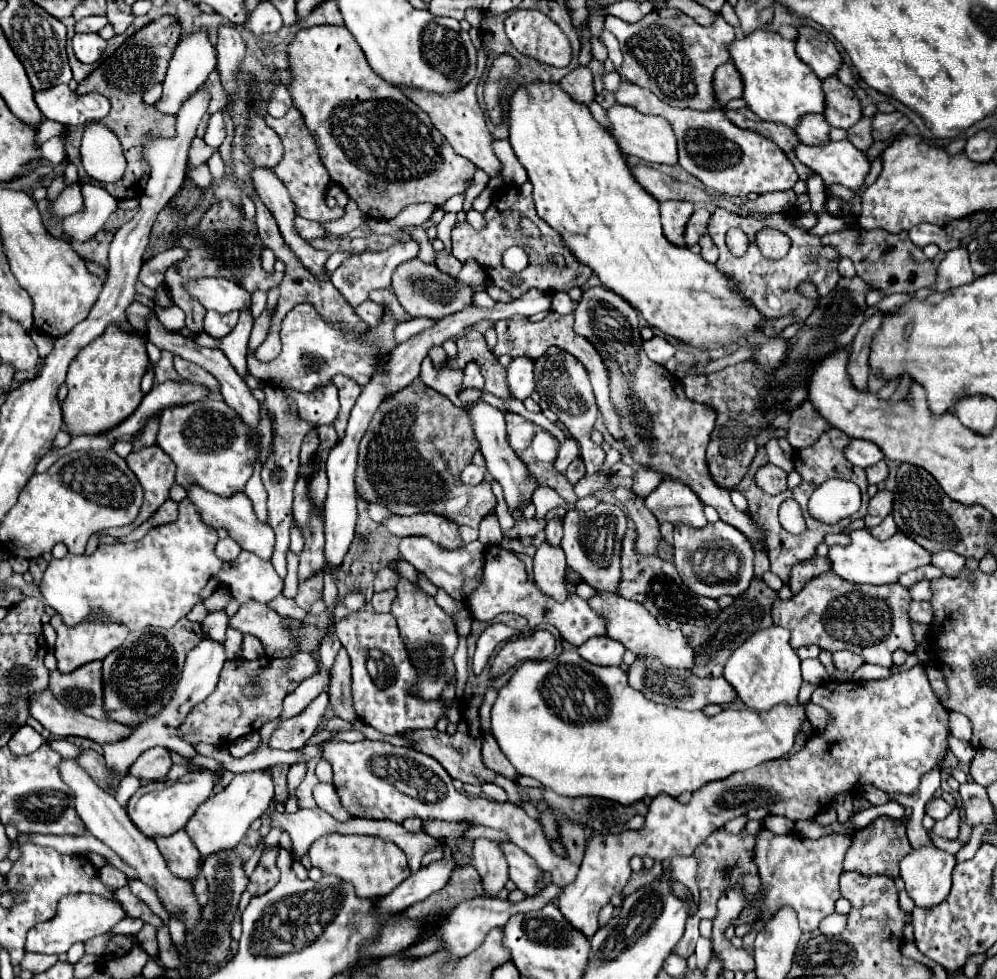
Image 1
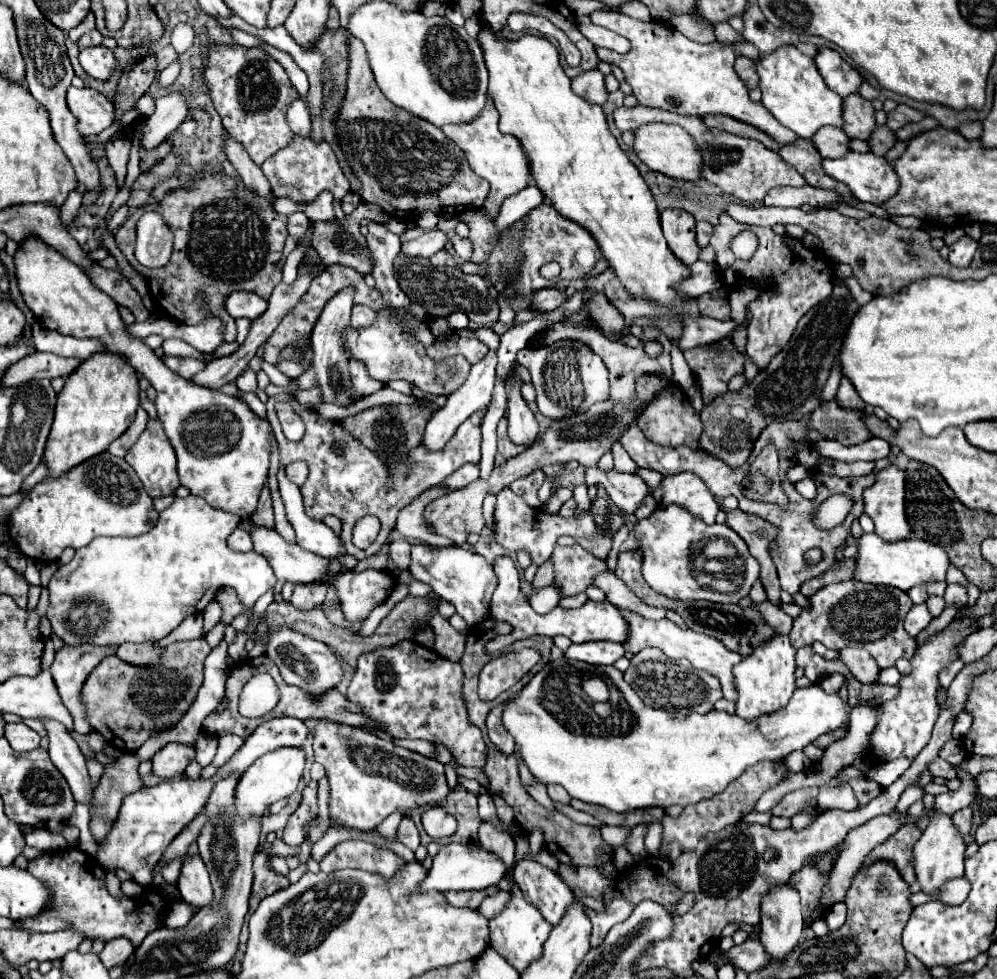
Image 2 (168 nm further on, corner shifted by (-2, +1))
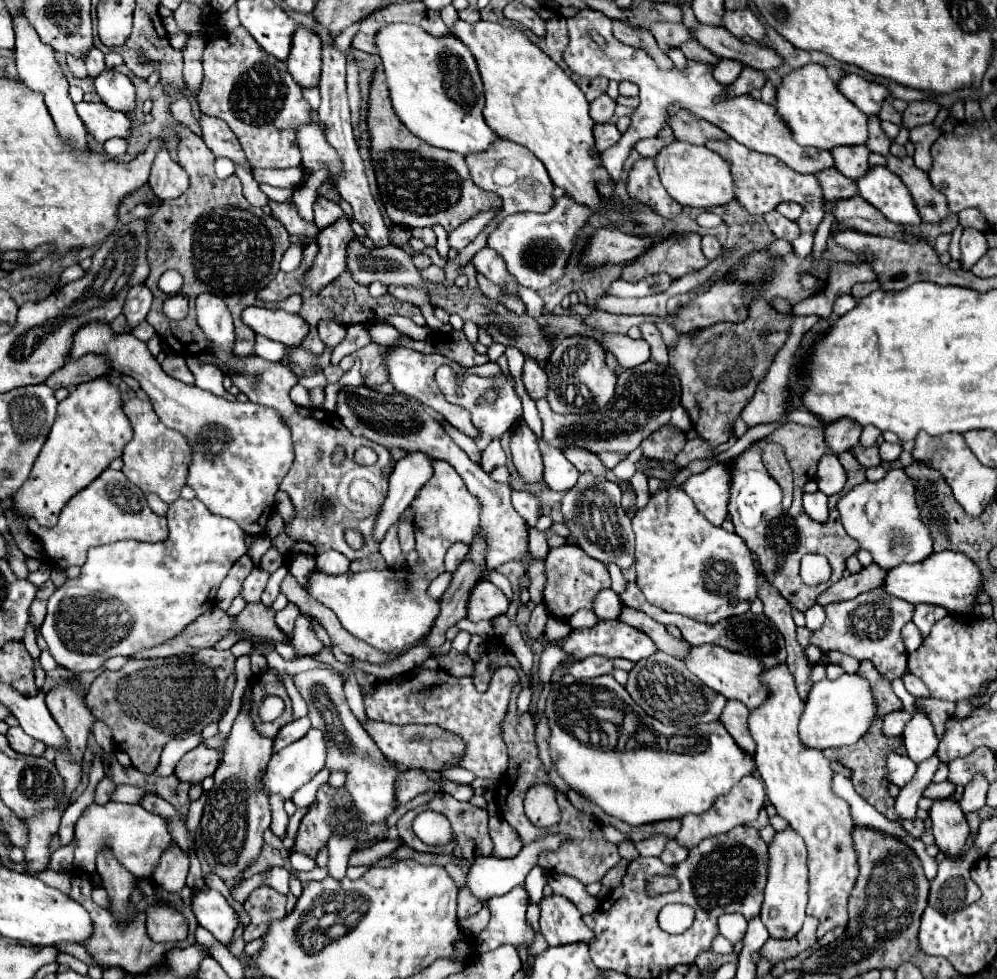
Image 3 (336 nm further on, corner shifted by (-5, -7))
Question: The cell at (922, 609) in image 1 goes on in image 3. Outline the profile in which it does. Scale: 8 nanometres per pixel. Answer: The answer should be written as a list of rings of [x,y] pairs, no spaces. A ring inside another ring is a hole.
[[[910,622],[908,626],[902,628],[902,638],[904,638],[904,644],[908,648],[908,652],[914,652],[920,644],[922,644],[922,636],[920,636],[920,630],[916,628],[914,622]]]

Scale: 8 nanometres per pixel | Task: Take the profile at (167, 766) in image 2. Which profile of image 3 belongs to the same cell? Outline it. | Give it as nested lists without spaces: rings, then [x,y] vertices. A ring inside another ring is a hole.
[[[196,746],[194,750],[186,752],[174,768],[174,776],[180,782],[202,782],[206,776],[212,776],[218,768],[218,752],[206,746]]]

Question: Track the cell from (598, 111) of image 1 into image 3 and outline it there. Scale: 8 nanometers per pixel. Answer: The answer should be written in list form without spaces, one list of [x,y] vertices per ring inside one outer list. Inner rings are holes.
[[[646,138],[646,140],[638,140],[636,144],[634,144],[634,150],[640,154],[640,156],[644,156],[644,158],[652,158],[652,156],[656,156],[664,146],[668,146],[670,142],[674,142],[676,138],[666,138],[666,140],[662,140],[662,138]]]

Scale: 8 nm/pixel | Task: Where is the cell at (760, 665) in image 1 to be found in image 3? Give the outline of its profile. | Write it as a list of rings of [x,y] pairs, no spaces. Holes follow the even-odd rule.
[[[782,662],[776,668],[764,670],[760,674],[760,682],[764,684],[764,688],[768,690],[768,698],[754,710],[750,710],[748,716],[748,730],[752,740],[756,742],[756,752],[754,752],[754,760],[758,766],[758,772],[766,784],[766,796],[768,800],[776,806],[778,814],[782,818],[786,818],[790,822],[790,826],[804,838],[806,848],[808,848],[808,906],[806,906],[806,914],[816,916],[820,920],[818,926],[818,938],[822,938],[828,930],[836,928],[836,926],[846,926],[848,924],[848,896],[850,890],[858,878],[858,864],[856,864],[856,852],[852,846],[852,828],[854,822],[850,818],[850,804],[838,796],[832,794],[830,790],[830,778],[832,778],[832,768],[830,768],[830,760],[822,756],[820,750],[816,748],[806,748],[802,746],[800,738],[798,738],[798,720],[800,714],[804,710],[804,702],[800,700],[794,680],[792,680],[792,672],[788,672],[788,664]]]

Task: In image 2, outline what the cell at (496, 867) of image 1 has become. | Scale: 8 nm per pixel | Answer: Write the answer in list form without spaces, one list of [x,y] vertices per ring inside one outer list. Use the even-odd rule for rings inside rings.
[[[483,822],[479,826],[479,846],[489,852],[497,852],[497,856],[501,856],[501,860],[505,860],[507,864],[513,864],[515,840],[511,838],[511,834],[507,830],[501,830],[491,822]]]

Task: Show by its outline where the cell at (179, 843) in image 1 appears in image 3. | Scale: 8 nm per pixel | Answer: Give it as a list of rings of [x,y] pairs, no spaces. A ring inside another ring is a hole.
[[[196,890],[192,898],[192,912],[198,924],[210,930],[216,940],[222,944],[230,942],[232,932],[238,926],[238,916],[218,890]]]

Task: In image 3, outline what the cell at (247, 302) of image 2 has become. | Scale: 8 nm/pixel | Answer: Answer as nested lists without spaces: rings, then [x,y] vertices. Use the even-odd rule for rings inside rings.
[[[248,306],[242,312],[242,320],[256,334],[282,342],[286,346],[300,344],[302,338],[308,334],[308,324],[302,318],[298,318],[296,314],[288,314],[284,310]]]

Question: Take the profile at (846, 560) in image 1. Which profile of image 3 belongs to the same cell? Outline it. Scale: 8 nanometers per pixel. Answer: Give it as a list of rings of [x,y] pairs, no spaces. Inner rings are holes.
[[[952,550],[944,552],[932,552],[928,560],[922,560],[920,564],[898,564],[896,568],[890,568],[884,578],[884,592],[902,598],[910,604],[938,604],[944,606],[948,612],[970,612],[976,594],[980,592],[980,570],[968,556]]]

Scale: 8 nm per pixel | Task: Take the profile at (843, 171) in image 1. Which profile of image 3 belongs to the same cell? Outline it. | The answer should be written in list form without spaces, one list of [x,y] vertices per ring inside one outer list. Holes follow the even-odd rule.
[[[872,166],[860,178],[856,178],[858,194],[878,208],[890,222],[896,224],[920,224],[916,206],[904,182],[892,174],[886,166]]]

